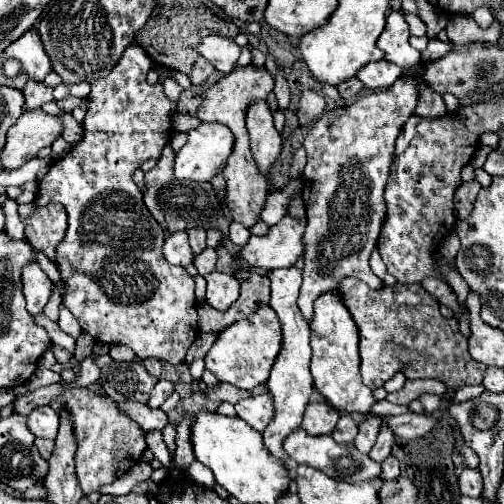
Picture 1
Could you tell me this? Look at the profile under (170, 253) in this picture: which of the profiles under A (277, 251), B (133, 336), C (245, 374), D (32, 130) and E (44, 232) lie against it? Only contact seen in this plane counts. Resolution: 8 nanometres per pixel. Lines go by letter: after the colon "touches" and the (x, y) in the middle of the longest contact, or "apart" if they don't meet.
A: apart
B: touches (164, 256)
C: apart
D: apart
E: apart

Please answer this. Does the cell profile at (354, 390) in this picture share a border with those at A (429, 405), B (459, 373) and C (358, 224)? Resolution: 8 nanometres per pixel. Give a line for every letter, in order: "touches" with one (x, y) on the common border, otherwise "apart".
A: apart
B: touches (359, 339)
C: touches (317, 298)

